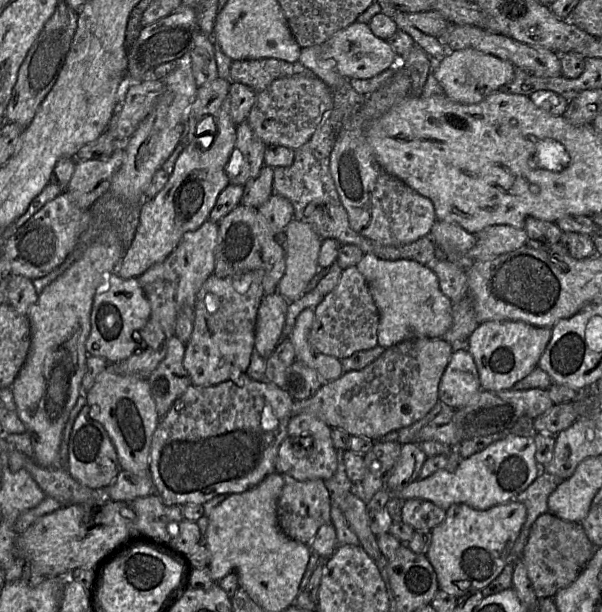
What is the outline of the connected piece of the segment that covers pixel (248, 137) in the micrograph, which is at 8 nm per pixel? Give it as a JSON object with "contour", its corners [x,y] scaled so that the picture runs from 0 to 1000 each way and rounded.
{"contour":[[[405,198],[394,204],[394,229],[390,243],[380,263],[380,271],[385,258],[390,253],[392,261],[399,261],[402,278],[387,288],[382,283],[382,301],[407,302],[414,294],[427,289],[440,270],[439,253],[444,237],[435,232],[417,211],[412,198]]]}

